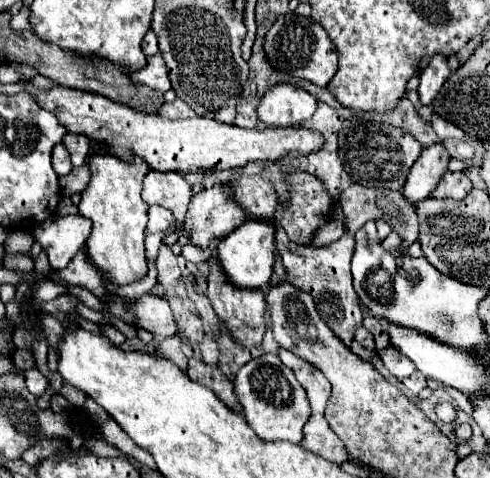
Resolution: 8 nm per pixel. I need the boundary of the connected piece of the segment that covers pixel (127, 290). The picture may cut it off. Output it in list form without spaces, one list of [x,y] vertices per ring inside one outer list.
[[[148,264],[148,272],[143,279],[121,287],[106,281],[104,287],[108,292],[121,297],[140,298],[148,293],[156,285],[157,281],[158,271],[155,264]]]

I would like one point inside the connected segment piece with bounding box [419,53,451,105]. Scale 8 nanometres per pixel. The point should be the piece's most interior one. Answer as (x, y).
(434, 75)

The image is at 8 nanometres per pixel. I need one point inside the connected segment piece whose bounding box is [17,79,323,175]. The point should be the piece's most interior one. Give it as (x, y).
(199, 145)

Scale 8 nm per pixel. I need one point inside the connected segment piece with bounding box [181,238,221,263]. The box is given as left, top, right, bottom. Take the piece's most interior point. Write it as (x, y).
(190, 252)

